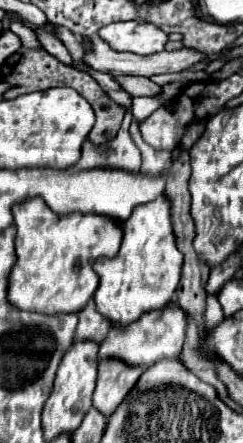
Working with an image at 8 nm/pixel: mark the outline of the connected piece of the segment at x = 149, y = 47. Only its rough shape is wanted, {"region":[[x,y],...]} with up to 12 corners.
{"region":[[114,22],[98,32],[116,52],[162,52],[168,36],[150,22]]}

